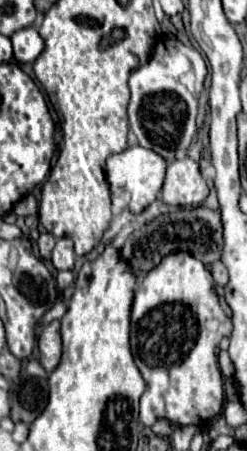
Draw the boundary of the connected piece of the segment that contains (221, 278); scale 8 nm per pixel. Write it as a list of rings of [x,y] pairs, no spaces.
[[[221,261],[213,263],[213,279],[215,279],[215,283],[217,283],[217,287],[219,287],[219,289],[221,289],[221,287],[225,287],[225,285],[227,285],[227,281],[229,281],[227,269],[225,269],[225,265],[223,265]]]

